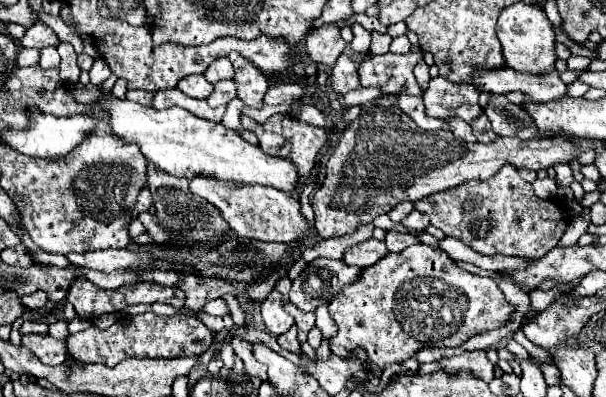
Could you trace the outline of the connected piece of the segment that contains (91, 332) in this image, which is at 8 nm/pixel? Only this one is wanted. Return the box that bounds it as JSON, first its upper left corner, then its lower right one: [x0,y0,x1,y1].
[67,312,213,366]

